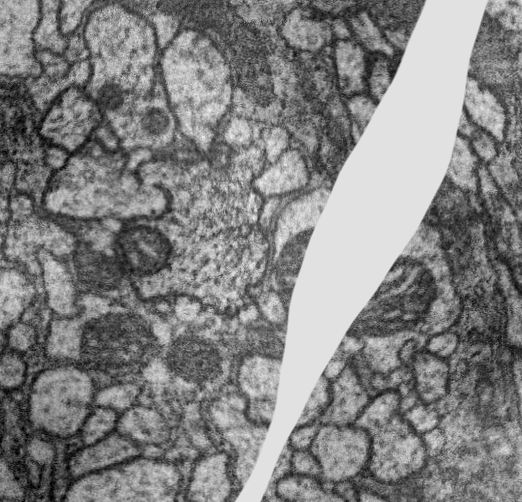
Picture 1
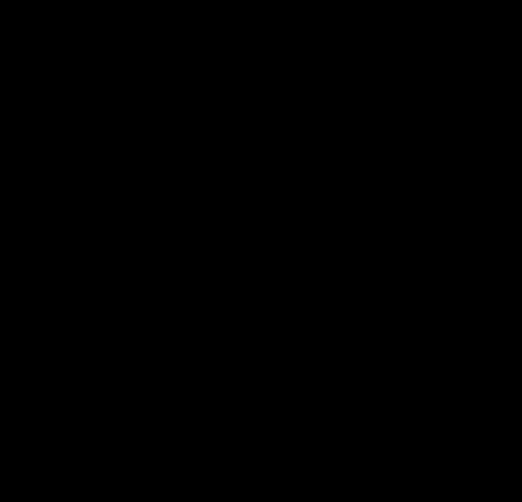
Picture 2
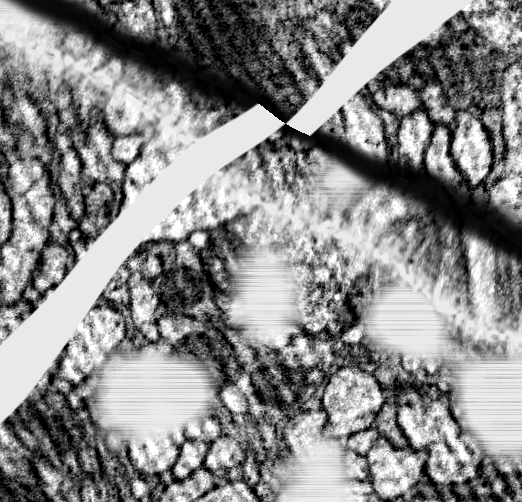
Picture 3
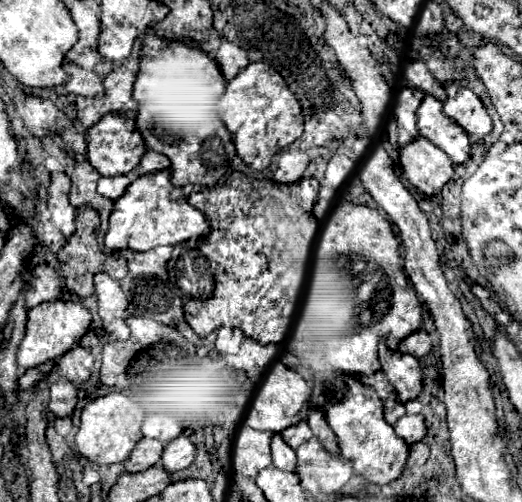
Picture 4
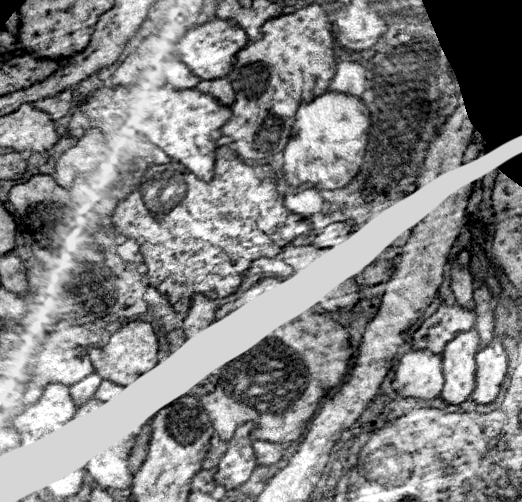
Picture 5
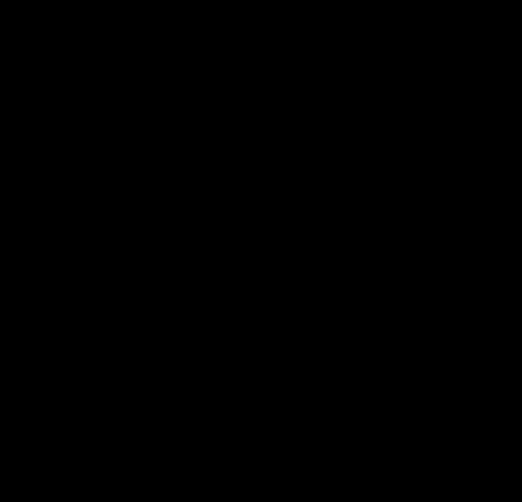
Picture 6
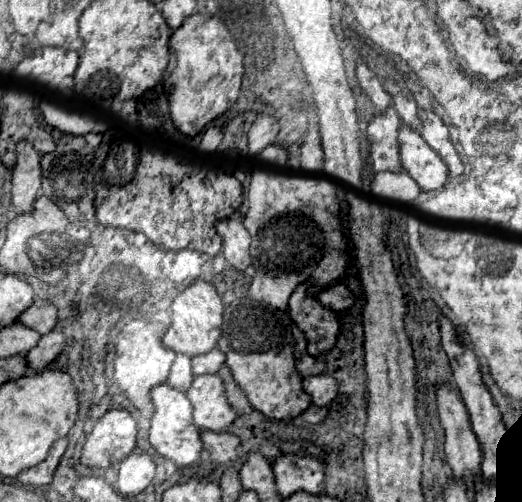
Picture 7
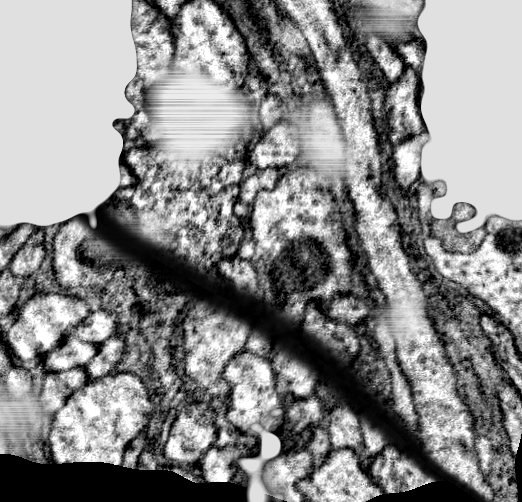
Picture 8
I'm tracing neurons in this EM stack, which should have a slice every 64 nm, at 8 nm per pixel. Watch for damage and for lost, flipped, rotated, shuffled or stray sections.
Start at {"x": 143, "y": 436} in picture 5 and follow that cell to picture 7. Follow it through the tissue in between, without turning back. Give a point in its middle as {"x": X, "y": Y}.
{"x": 236, "y": 398}

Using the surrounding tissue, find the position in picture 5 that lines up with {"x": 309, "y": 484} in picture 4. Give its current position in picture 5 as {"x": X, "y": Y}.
{"x": 98, "y": 466}

